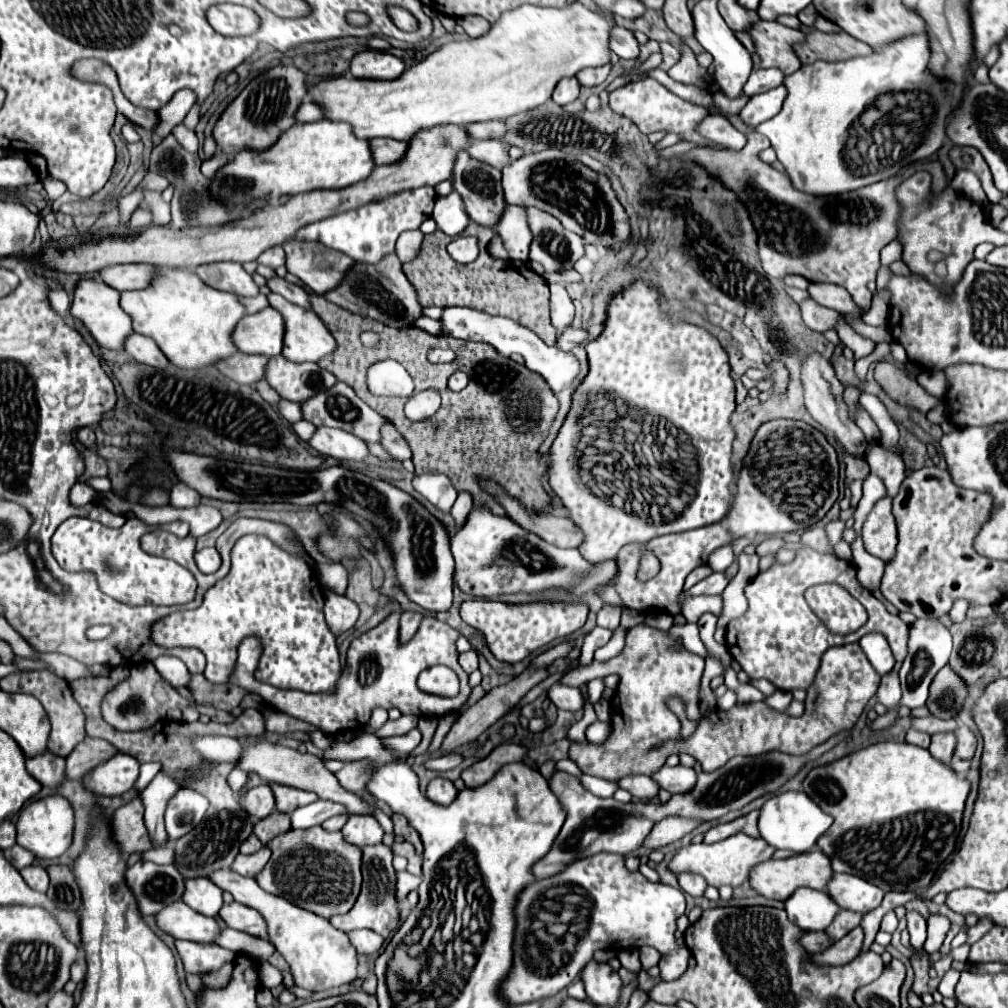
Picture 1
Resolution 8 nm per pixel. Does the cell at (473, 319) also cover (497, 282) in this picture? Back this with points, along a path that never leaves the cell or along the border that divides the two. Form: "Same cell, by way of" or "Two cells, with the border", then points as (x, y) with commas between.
Two cells, with the border (444, 308), (451, 306), (471, 307), (490, 315), (499, 315), (513, 319), (531, 331)

